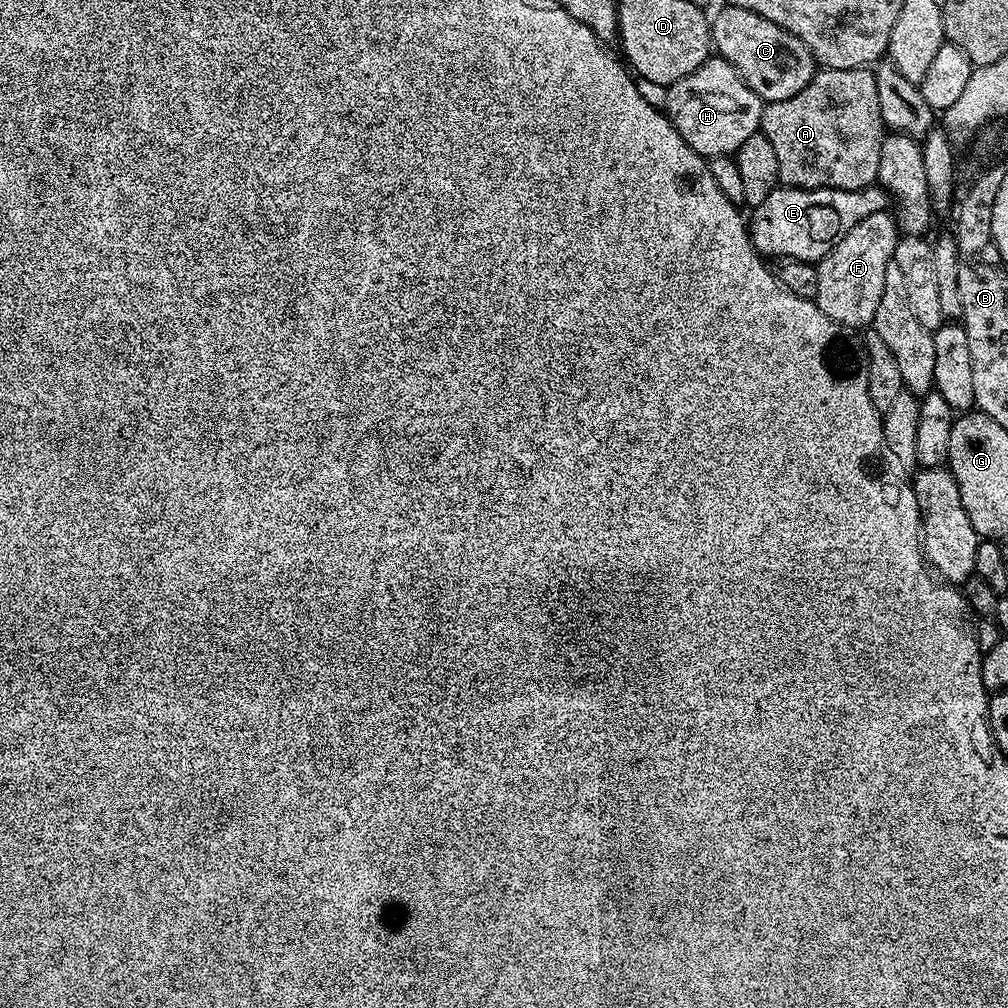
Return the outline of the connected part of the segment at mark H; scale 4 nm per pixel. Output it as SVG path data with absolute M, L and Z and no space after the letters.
M710 58L694 74L686 74L667 89L668 121L699 156L732 156L755 132L760 131L760 119L765 101L760 99L730 66L730 62Z

